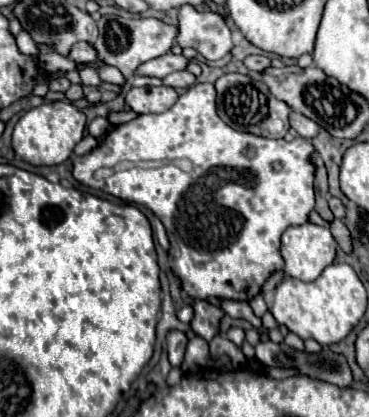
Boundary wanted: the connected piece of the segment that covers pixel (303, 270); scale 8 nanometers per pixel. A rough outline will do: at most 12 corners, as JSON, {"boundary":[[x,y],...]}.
{"boundary":[[308,221],[284,231],[286,275],[314,281],[334,261],[336,239]]}

